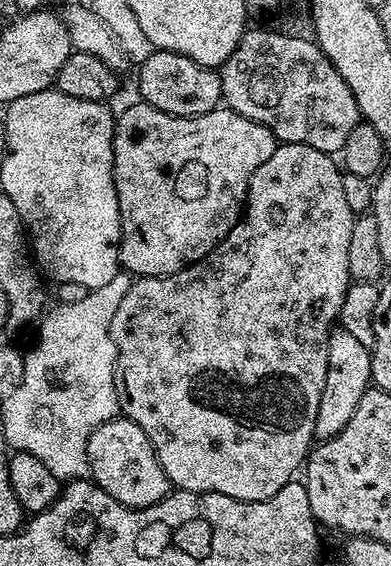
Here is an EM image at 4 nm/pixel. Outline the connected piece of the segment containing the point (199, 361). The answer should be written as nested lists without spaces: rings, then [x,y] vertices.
[[[281,143],[274,154],[258,166],[248,187],[246,207],[226,239],[209,256],[203,256],[198,263],[190,264],[180,272],[133,279],[130,290],[126,290],[126,298],[122,298],[118,310],[114,310],[112,341],[116,347],[116,393],[120,399],[120,412],[142,426],[173,489],[226,494],[235,500],[250,502],[265,500],[276,496],[282,486],[294,479],[314,447],[314,422],[318,418],[318,402],[322,402],[322,386],[326,382],[328,333],[337,323],[350,283],[348,255],[354,213],[342,190],[344,176],[337,161],[335,164],[332,160],[335,159],[329,153],[314,150],[314,146]]]

